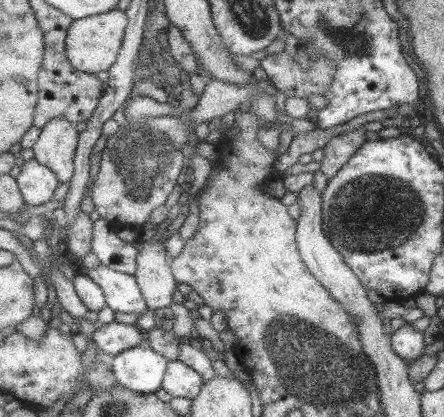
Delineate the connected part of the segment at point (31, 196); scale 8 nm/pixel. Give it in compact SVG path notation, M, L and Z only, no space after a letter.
M35 157L24 162L21 169L16 172L16 180L25 202L29 205L48 203L55 195L55 189L61 185L57 174Z

